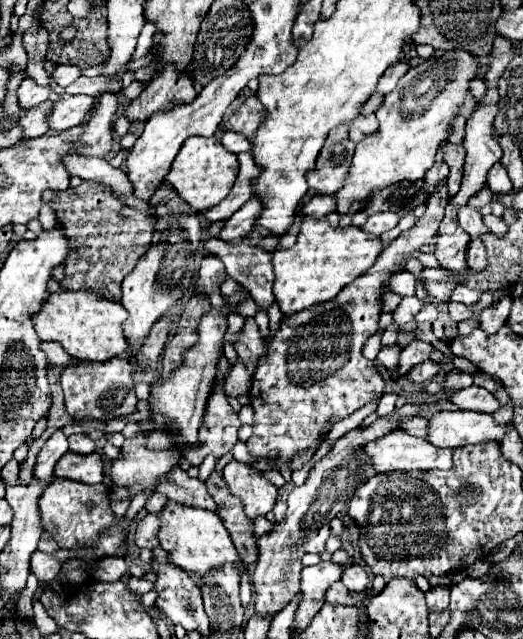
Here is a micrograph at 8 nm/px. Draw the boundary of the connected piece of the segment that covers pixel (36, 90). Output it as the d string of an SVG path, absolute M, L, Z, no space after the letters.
M24 77L20 87L18 87L18 103L20 103L20 109L32 109L34 105L46 101L50 97L52 89L50 87L44 87L44 85L38 85L32 77Z

